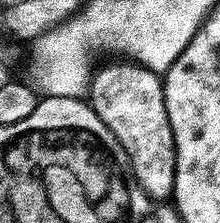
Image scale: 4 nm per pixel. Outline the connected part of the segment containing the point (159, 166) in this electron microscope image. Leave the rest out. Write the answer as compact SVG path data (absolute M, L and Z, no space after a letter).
M136 62L109 64L101 68L87 84L87 100L97 111L97 117L123 146L133 170L133 179L154 201L169 200L173 195L175 148L173 131L167 118L165 89L158 73Z

